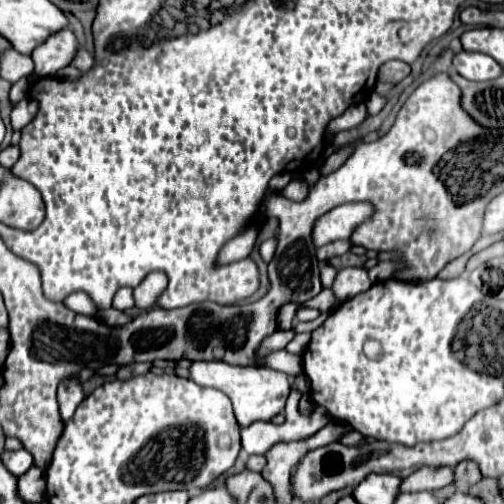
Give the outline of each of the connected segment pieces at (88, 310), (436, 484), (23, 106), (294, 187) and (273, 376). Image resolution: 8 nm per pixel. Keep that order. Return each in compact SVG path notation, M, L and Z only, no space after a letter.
M70 293L70 297L66 297L66 307L70 307L72 311L84 313L84 315L94 315L98 309L94 309L94 303L90 301L88 293Z
M426 467L414 471L402 479L402 491L436 491L454 481L454 469L450 467Z
M24 99L24 101L16 103L14 109L12 109L12 113L10 113L12 129L14 129L14 131L20 131L22 127L26 127L26 125L34 119L36 111L38 111L38 103L36 103L36 101L28 101L28 99Z
M292 180L286 189L282 191L282 195L286 199L292 199L292 201L302 201L306 195L308 195L309 187L305 181Z
M194 361L190 367L190 377L202 387L222 391L232 401L234 415L240 427L246 427L254 421L270 421L284 411L286 399L290 395L290 377L286 373L266 367L238 367L224 361Z

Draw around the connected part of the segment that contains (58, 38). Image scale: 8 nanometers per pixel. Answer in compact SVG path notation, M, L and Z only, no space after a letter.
M62 29L58 33L52 33L34 53L30 55L34 62L34 75L40 77L52 77L58 73L58 69L64 69L70 65L76 53L76 37L70 29Z

